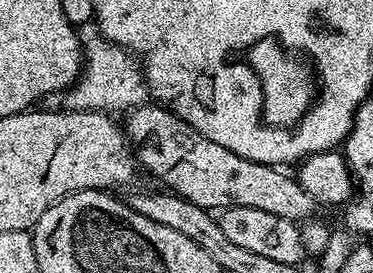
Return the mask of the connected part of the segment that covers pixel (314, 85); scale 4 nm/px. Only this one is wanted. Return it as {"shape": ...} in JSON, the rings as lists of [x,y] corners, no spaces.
{"shape":[[[257,35],[257,39],[249,39],[249,43],[241,43],[241,47],[229,47],[225,55],[221,55],[221,63],[225,67],[245,67],[253,79],[257,79],[257,95],[261,95],[261,103],[257,103],[257,123],[265,127],[265,131],[285,131],[285,135],[293,135],[293,131],[301,131],[301,123],[317,111],[317,103],[325,99],[325,79],[321,79],[321,67],[317,67],[317,59],[313,59],[313,51],[309,47],[293,47],[293,43],[285,43],[281,35]]]}

